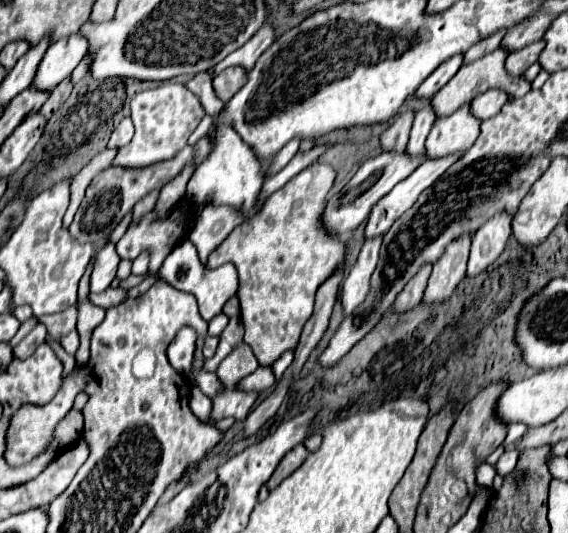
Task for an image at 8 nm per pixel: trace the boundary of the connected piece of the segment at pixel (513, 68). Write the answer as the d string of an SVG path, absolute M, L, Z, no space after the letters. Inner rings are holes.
M537 41L537 43L531 43L531 45L519 49L519 51L513 51L505 61L507 73L513 77L522 76L525 69L539 59L539 53L543 51L543 47L545 47L545 43Z

